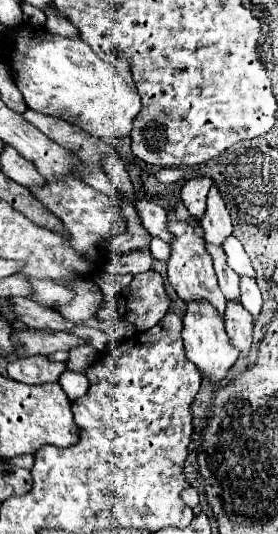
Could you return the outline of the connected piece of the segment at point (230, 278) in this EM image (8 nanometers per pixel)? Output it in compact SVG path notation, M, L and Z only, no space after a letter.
M206 244L206 250L214 258L214 270L216 270L218 284L220 284L220 290L224 292L224 296L230 298L230 300L240 300L238 274L228 266L228 262L226 262L228 258L226 258L226 252L222 250L222 246Z

